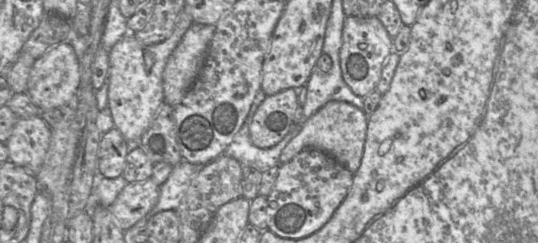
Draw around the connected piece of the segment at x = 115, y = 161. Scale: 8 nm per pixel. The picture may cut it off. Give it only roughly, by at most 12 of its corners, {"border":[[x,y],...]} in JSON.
{"border":[[115,127],[102,134],[98,175],[121,176],[131,145]]}

